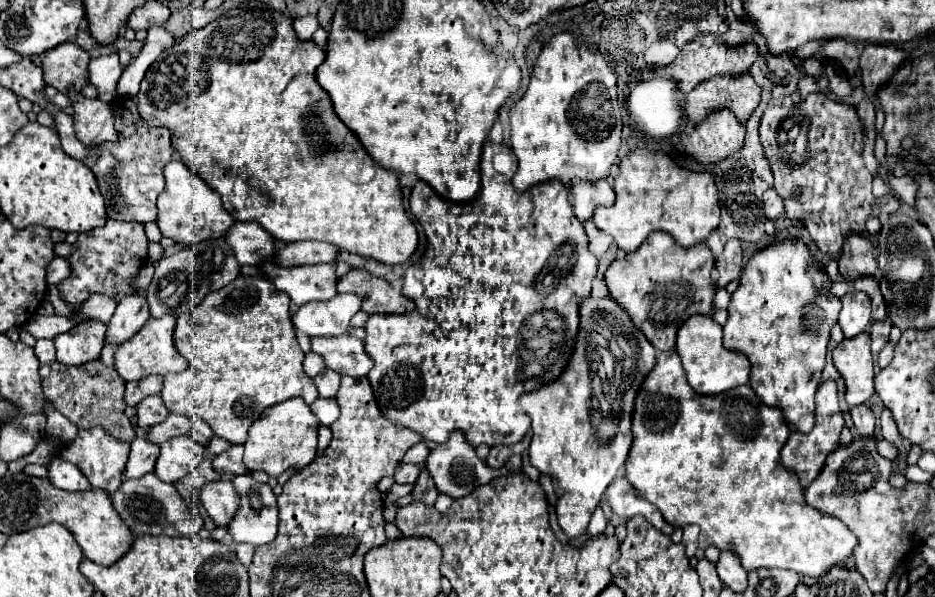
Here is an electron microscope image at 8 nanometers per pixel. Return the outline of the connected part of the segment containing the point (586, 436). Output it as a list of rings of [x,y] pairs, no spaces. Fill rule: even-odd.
[[[588,297],[588,301],[582,301],[582,309],[580,309],[580,333],[578,333],[578,345],[574,349],[574,357],[570,359],[570,369],[566,369],[566,373],[562,373],[562,377],[554,383],[554,385],[546,385],[534,393],[524,393],[520,397],[520,405],[522,409],[530,415],[532,419],[532,432],[526,433],[532,434],[532,443],[530,443],[530,449],[528,449],[528,459],[530,463],[544,475],[550,475],[552,479],[558,481],[560,489],[564,491],[558,501],[556,501],[556,517],[558,517],[558,525],[562,527],[562,531],[568,535],[568,537],[578,537],[578,535],[584,535],[586,529],[588,529],[588,523],[592,519],[592,513],[594,509],[598,507],[606,487],[614,481],[614,477],[622,471],[624,463],[626,463],[626,457],[628,457],[628,451],[630,451],[630,441],[632,441],[632,435],[630,435],[630,417],[632,417],[632,409],[634,409],[634,399],[636,399],[636,393],[642,385],[642,377],[646,377],[646,373],[650,373],[650,369],[654,367],[654,361],[656,361],[656,349],[650,345],[650,341],[646,341],[646,337],[642,337],[642,333],[634,327],[634,323],[630,321],[630,317],[618,307],[616,301],[610,301],[610,297],[606,299],[594,299],[594,297]]]

